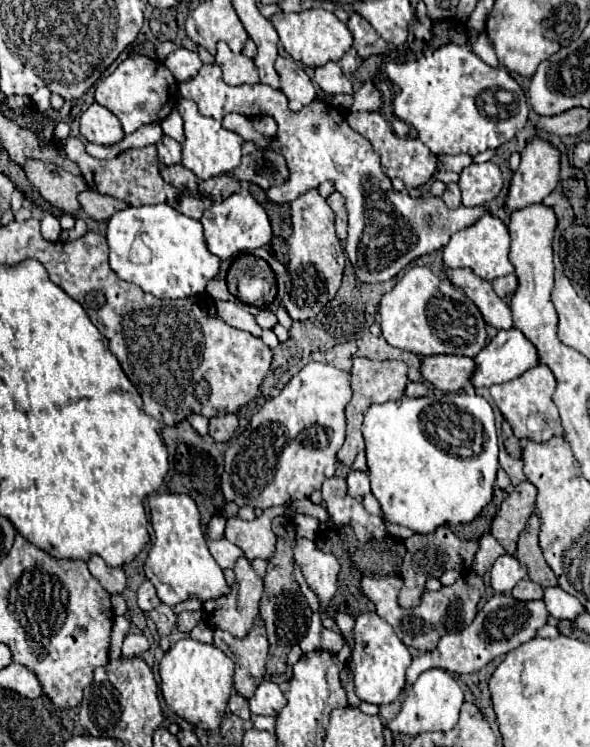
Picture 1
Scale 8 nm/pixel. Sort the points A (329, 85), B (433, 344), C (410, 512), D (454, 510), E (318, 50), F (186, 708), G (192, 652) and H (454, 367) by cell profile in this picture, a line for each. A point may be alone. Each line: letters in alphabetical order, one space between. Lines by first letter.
A
B
C D
E
F G
H

